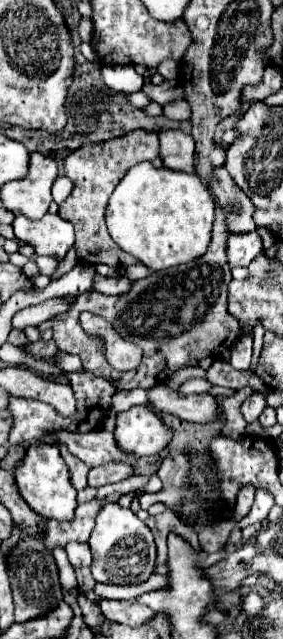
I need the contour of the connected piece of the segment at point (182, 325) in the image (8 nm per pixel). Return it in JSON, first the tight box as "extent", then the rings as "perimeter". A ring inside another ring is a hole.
{"extent":[40,210,240,390],"perimeter":[[[216,210],[216,220],[212,228],[212,240],[204,256],[194,262],[186,262],[174,266],[170,270],[158,270],[150,276],[132,282],[132,288],[120,296],[106,296],[98,292],[84,292],[76,298],[74,306],[66,314],[58,314],[44,324],[40,330],[66,330],[66,350],[70,354],[80,356],[84,368],[92,374],[98,374],[112,382],[116,390],[132,390],[132,388],[152,388],[156,384],[168,382],[174,372],[186,366],[198,366],[198,362],[206,356],[216,358],[224,350],[230,350],[240,334],[238,320],[228,312],[228,282],[232,280],[230,266],[226,262],[226,236],[228,230],[224,226],[224,214]],[[88,310],[106,318],[120,336],[138,344],[144,350],[142,364],[132,372],[114,370],[106,356],[104,346],[94,342],[84,328],[80,326],[78,316]]]}

